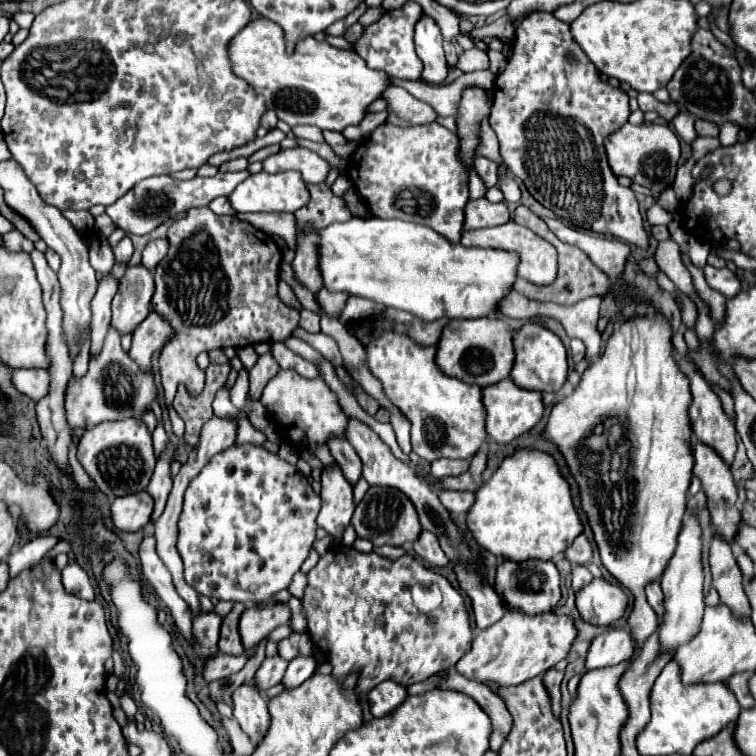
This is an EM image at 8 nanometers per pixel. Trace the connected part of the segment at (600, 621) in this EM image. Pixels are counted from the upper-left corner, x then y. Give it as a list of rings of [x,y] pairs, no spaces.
[[[594,579],[576,593],[576,607],[582,619],[592,625],[614,625],[628,609],[628,595],[618,585]]]

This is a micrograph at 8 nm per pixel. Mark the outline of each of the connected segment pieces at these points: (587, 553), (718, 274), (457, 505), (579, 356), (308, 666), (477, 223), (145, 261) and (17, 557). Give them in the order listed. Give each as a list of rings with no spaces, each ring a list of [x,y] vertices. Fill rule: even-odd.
[[[578,535],[574,539],[574,543],[564,551],[564,557],[572,563],[572,567],[576,565],[586,565],[592,557],[592,547],[588,543],[588,539],[584,535]]]
[[[706,265],[704,267],[704,277],[706,277],[706,283],[714,291],[722,293],[726,299],[732,299],[740,291],[738,277],[730,269],[726,269],[726,267],[724,269],[714,269],[714,267]]]
[[[440,491],[438,499],[456,517],[466,515],[468,507],[472,507],[472,493],[468,493],[468,491]]]
[[[572,339],[570,342],[571,358],[574,363],[584,359],[586,347],[580,339]]]
[[[296,657],[290,661],[288,669],[286,669],[286,675],[282,679],[282,685],[284,689],[292,689],[300,683],[304,683],[316,669],[316,661],[312,657]]]
[[[488,199],[468,201],[464,211],[464,229],[482,229],[482,227],[496,227],[510,221],[510,211],[504,203],[490,203]]]
[[[156,239],[156,241],[150,241],[142,253],[142,265],[150,271],[154,271],[154,267],[164,259],[168,251],[168,243],[166,239]]]
[[[42,535],[42,537],[36,537],[36,539],[28,541],[26,545],[18,547],[18,549],[8,557],[10,577],[16,577],[20,571],[34,567],[34,565],[44,557],[44,553],[48,553],[56,543],[58,543],[58,537]]]

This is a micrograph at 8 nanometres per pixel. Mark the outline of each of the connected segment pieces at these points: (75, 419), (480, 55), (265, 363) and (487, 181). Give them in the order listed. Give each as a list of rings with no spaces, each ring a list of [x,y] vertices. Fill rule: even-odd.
[[[108,331],[102,353],[96,359],[90,359],[90,369],[82,379],[70,379],[66,387],[66,417],[68,425],[74,429],[90,429],[102,421],[118,421],[136,417],[140,419],[140,411],[150,407],[156,395],[154,381],[144,375],[136,363],[132,363],[130,355],[122,351],[120,337],[116,331]]]
[[[470,49],[470,51],[462,51],[458,55],[458,61],[454,65],[460,71],[476,71],[476,69],[488,69],[488,55],[484,51],[478,49]]]
[[[272,353],[262,355],[256,365],[250,369],[250,399],[258,401],[260,399],[260,391],[264,389],[264,385],[280,371],[280,365],[276,363],[276,359],[272,357]]]
[[[478,159],[474,169],[476,169],[476,173],[480,175],[480,179],[484,179],[484,185],[486,185],[488,189],[498,183],[498,167],[496,167],[496,163],[492,163],[492,161],[488,161],[488,159]]]

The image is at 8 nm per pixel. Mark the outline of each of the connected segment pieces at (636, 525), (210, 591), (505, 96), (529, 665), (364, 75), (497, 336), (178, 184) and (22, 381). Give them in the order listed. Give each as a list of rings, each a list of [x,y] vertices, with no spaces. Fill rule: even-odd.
[[[648,315],[648,319],[628,319],[628,323],[624,323],[624,327],[620,331],[616,331],[610,339],[608,339],[608,345],[602,353],[602,357],[598,357],[584,373],[582,373],[582,379],[578,383],[578,387],[572,391],[572,395],[564,397],[560,403],[556,403],[552,407],[552,413],[548,417],[548,423],[542,431],[542,437],[550,443],[554,443],[560,451],[560,455],[564,457],[568,469],[570,469],[570,475],[576,479],[578,483],[578,489],[580,489],[580,505],[588,517],[588,525],[592,529],[592,535],[594,535],[594,541],[600,549],[600,559],[602,559],[602,565],[618,579],[620,585],[624,585],[626,589],[630,589],[636,597],[634,601],[634,611],[632,615],[628,617],[628,625],[632,629],[632,637],[636,641],[636,645],[642,645],[646,637],[650,637],[654,631],[656,631],[656,619],[658,615],[652,611],[652,607],[648,607],[646,599],[644,599],[644,585],[650,583],[652,579],[658,579],[664,571],[664,565],[666,561],[670,561],[672,557],[672,551],[676,549],[676,539],[678,539],[678,533],[680,533],[680,527],[682,527],[682,517],[684,517],[684,511],[686,511],[686,491],[688,491],[688,485],[690,485],[690,479],[692,479],[692,451],[688,451],[688,439],[692,437],[692,427],[690,427],[690,419],[688,419],[688,403],[690,403],[690,391],[688,391],[688,379],[684,379],[684,373],[676,367],[674,359],[672,359],[672,327],[670,323],[660,315]],[[614,419],[614,425],[620,427],[620,423],[624,423],[622,427],[622,439],[624,443],[622,445],[600,445],[600,451],[594,449],[594,431],[604,431],[602,425],[606,425],[608,421]]]
[[[232,445],[228,451],[216,455],[208,467],[190,483],[180,515],[178,551],[184,561],[184,577],[198,595],[262,603],[270,601],[274,593],[286,589],[294,573],[306,561],[308,551],[316,539],[316,517],[320,511],[320,495],[316,495],[298,469],[276,453],[256,445]]]
[[[532,13],[526,17],[516,25],[514,39],[514,55],[508,59],[506,71],[494,81],[494,105],[490,115],[490,127],[500,141],[504,165],[526,185],[538,203],[568,225],[604,233],[636,247],[648,247],[650,235],[644,231],[644,219],[640,215],[636,195],[630,187],[622,187],[616,175],[612,175],[604,151],[604,139],[630,117],[626,93],[600,79],[584,51],[572,43],[568,23],[558,21],[552,13]]]
[[[508,609],[498,623],[478,633],[472,641],[472,649],[456,663],[456,669],[478,683],[520,685],[536,675],[544,675],[550,667],[564,659],[574,637],[576,627],[570,617],[556,613],[524,615],[516,609]]]
[[[258,17],[250,21],[228,45],[228,59],[232,63],[232,73],[240,79],[244,79],[258,95],[264,97],[264,103],[268,109],[274,109],[278,119],[286,121],[290,127],[294,125],[314,125],[320,129],[330,131],[342,131],[348,125],[358,125],[362,117],[366,115],[366,107],[380,97],[380,93],[390,87],[388,75],[384,71],[372,71],[360,55],[354,51],[344,51],[338,47],[332,47],[330,43],[320,43],[314,37],[302,39],[296,43],[296,47],[290,49],[284,47],[284,35],[280,35],[280,27],[276,27],[272,21]]]
[[[452,319],[438,343],[436,363],[442,373],[480,387],[506,379],[514,363],[514,333],[502,319]]]
[[[248,171],[216,173],[214,177],[194,177],[190,181],[178,181],[170,175],[148,177],[140,183],[136,183],[136,187],[132,187],[132,191],[128,191],[124,197],[120,197],[114,205],[108,205],[106,213],[116,223],[116,227],[120,227],[124,233],[148,235],[158,225],[162,225],[194,207],[208,207],[212,199],[216,199],[220,195],[224,195],[224,197],[230,195],[238,187],[238,183],[244,181],[246,177],[248,177]]]
[[[14,369],[12,381],[20,393],[28,395],[34,401],[46,397],[50,389],[50,377],[46,369]]]

